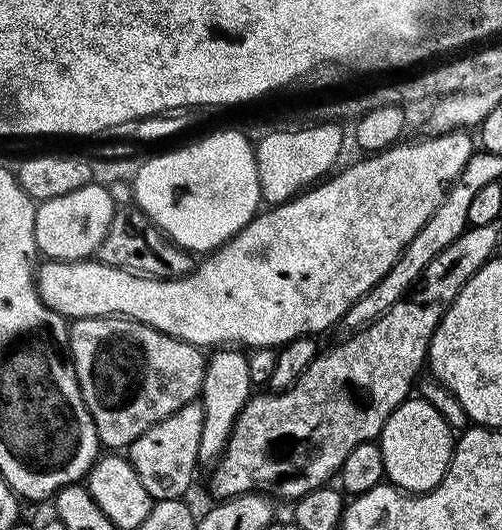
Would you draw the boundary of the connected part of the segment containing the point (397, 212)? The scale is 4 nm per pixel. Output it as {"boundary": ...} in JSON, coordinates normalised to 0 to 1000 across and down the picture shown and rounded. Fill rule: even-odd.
{"boundary":[[[912,245],[878,253],[876,257],[833,262],[823,266],[821,272],[797,268],[785,279],[773,279],[769,287],[715,298],[723,302],[695,311],[685,325],[669,323],[657,336],[629,345],[602,366],[590,370],[588,375],[576,377],[568,385],[550,385],[534,391],[530,394],[534,400],[530,396],[518,398],[462,453],[448,455],[438,468],[430,468],[410,487],[398,489],[376,517],[355,521],[351,528],[311,528],[307,521],[279,521],[267,513],[253,513],[245,506],[227,506],[215,498],[199,498],[195,489],[189,487],[171,491],[88,489],[76,500],[70,517],[70,538],[78,549],[78,558],[90,570],[90,577],[98,577],[108,589],[116,589],[127,600],[243,596],[255,604],[281,608],[299,619],[311,619],[317,626],[337,630],[355,642],[367,642],[371,649],[390,649],[392,655],[406,660],[420,660],[430,653],[482,653],[492,660],[512,657],[554,660],[566,649],[584,645],[602,634],[625,636],[629,630],[635,630],[627,626],[643,626],[649,619],[665,621],[675,606],[681,604],[687,585],[695,585],[695,577],[703,577],[703,570],[711,570],[711,562],[719,562],[719,555],[727,555],[745,536],[759,532],[759,525],[791,494],[791,487],[807,472],[807,464],[815,464],[823,442],[831,442],[831,434],[839,434],[839,426],[847,426],[847,419],[855,419],[863,396],[871,396],[871,389],[882,377],[882,364],[912,336],[918,321],[926,321],[926,306],[934,306],[942,285],[942,257],[930,245]]]}

